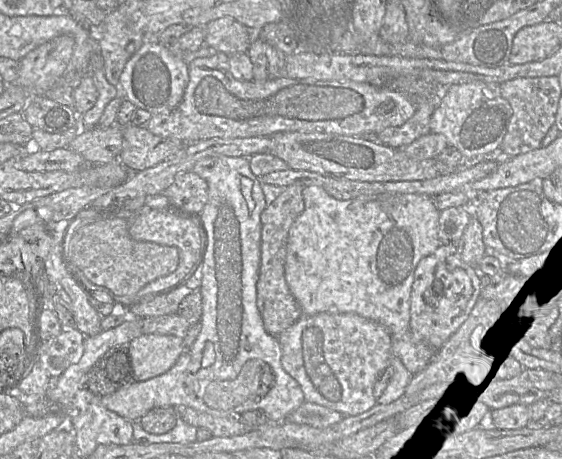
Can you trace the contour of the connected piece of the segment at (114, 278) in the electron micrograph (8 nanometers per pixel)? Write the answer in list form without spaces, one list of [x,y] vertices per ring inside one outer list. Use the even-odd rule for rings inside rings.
[[[98,209],[79,212],[66,230],[67,258],[83,271],[93,284],[103,286],[118,296],[136,296],[150,282],[174,272],[179,264],[176,247],[149,241],[136,241],[128,231],[125,218],[105,218]]]

